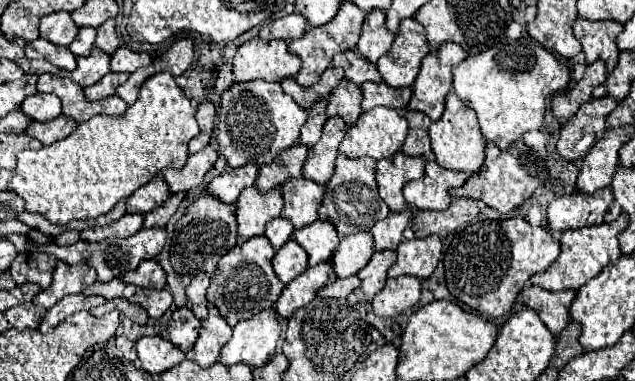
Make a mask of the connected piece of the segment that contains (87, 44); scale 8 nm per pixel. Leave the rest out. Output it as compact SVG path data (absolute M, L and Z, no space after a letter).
M80 28L78 36L74 38L74 42L68 48L76 56L90 56L90 52L94 48L94 38L96 38L96 30L94 28Z

